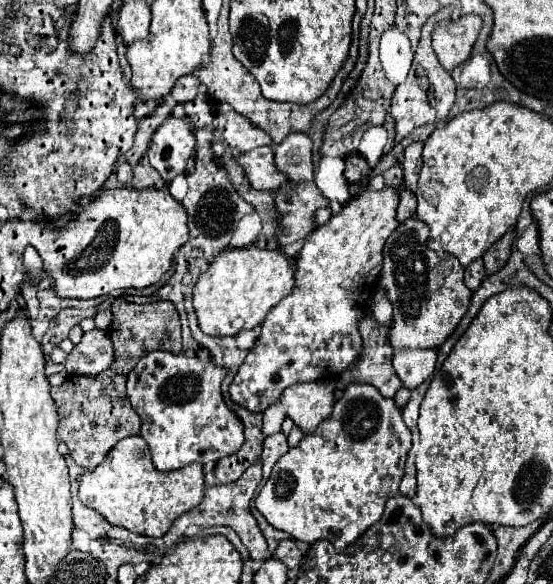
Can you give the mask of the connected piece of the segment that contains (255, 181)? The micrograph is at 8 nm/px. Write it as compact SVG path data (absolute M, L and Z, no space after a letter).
M257 147L243 155L235 157L243 167L247 181L253 189L261 191L277 191L279 185L285 183L285 175L275 169L271 147Z

